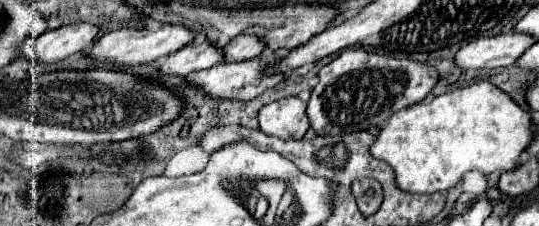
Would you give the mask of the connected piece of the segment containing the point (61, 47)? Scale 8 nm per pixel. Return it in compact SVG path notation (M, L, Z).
M90 23L64 25L42 33L38 39L26 39L20 43L20 57L32 63L58 63L74 53L84 51L96 37L98 27Z

